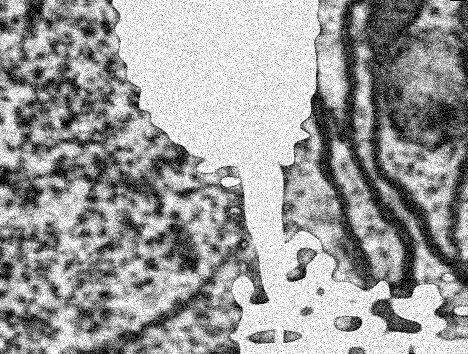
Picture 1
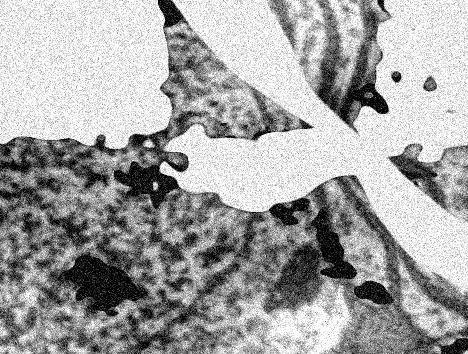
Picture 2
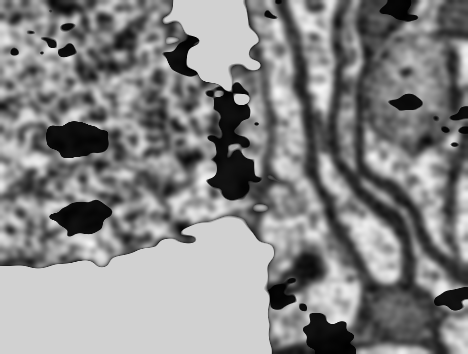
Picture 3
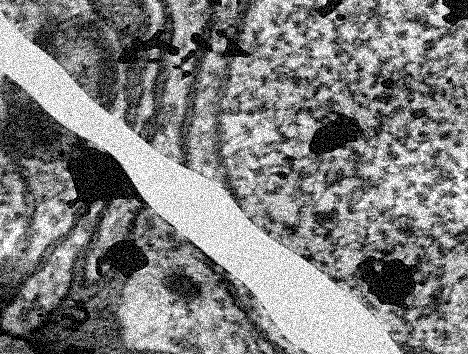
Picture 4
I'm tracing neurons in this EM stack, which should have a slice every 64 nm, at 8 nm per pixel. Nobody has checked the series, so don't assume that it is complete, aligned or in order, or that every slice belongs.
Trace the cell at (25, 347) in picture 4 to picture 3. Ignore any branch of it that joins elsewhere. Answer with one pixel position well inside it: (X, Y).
(464, 335)

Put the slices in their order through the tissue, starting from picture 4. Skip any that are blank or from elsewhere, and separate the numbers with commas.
4, 1, 3, 2

